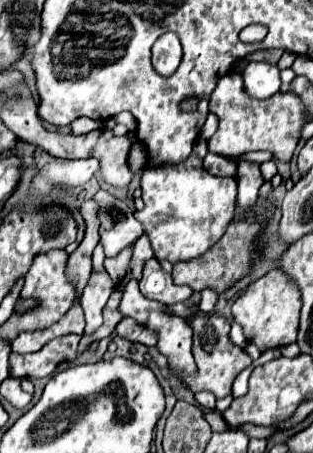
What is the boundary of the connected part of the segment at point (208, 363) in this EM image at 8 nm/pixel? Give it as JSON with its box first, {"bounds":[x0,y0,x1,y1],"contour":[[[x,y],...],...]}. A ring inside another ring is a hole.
{"bounds":[184,314,250,398],"contour":[[[202,314],[202,316],[194,316],[192,320],[188,320],[188,326],[192,328],[192,354],[196,360],[196,374],[184,378],[184,386],[190,392],[198,392],[198,390],[208,390],[212,392],[216,398],[224,398],[232,392],[232,382],[234,378],[250,366],[250,356],[232,344],[228,332],[230,332],[230,322],[224,316],[218,314]]]}

